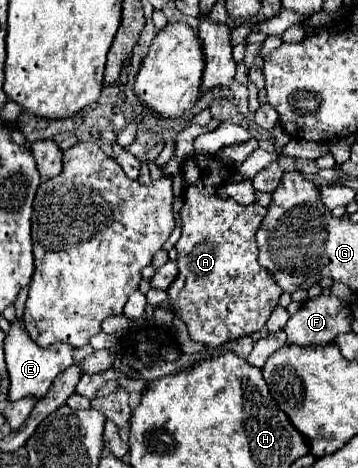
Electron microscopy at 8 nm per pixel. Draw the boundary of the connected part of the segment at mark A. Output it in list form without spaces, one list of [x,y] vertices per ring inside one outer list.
[[[194,153],[186,161],[182,161],[182,175],[184,175],[184,205],[180,211],[182,237],[176,243],[180,273],[170,287],[170,305],[174,307],[176,315],[186,323],[188,333],[194,341],[200,341],[208,347],[218,347],[242,335],[256,333],[268,321],[272,309],[278,305],[282,289],[276,285],[270,273],[258,263],[258,247],[254,239],[266,211],[254,211],[254,207],[238,205],[234,199],[216,197],[218,187],[222,187],[230,179],[230,167],[218,161],[216,155]]]

